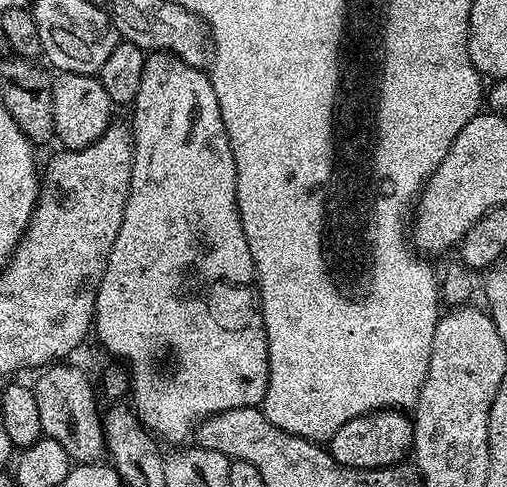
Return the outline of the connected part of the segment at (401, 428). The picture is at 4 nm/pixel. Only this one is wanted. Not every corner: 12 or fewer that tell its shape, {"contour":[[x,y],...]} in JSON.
{"contour":[[401,410],[341,424],[329,439],[342,466],[376,470],[412,453],[415,428]]}

